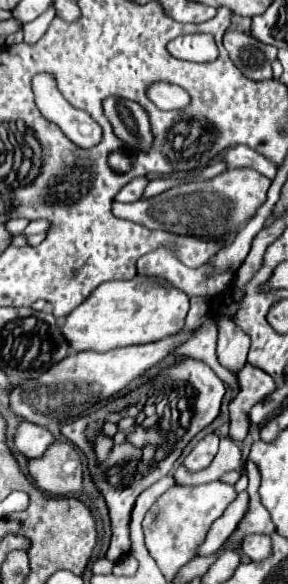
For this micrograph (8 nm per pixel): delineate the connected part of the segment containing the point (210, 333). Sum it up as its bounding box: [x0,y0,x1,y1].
[175,319,239,393]

